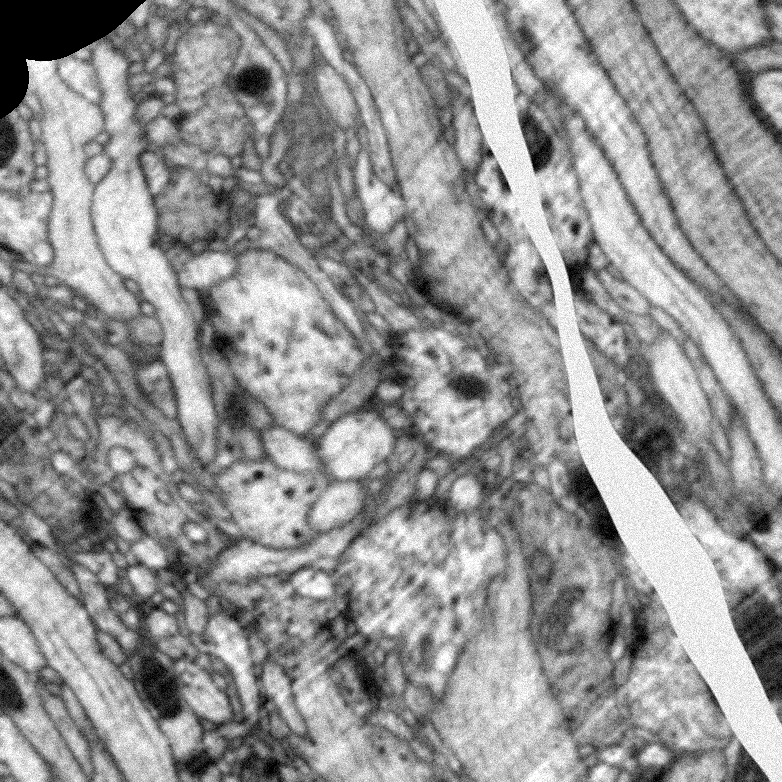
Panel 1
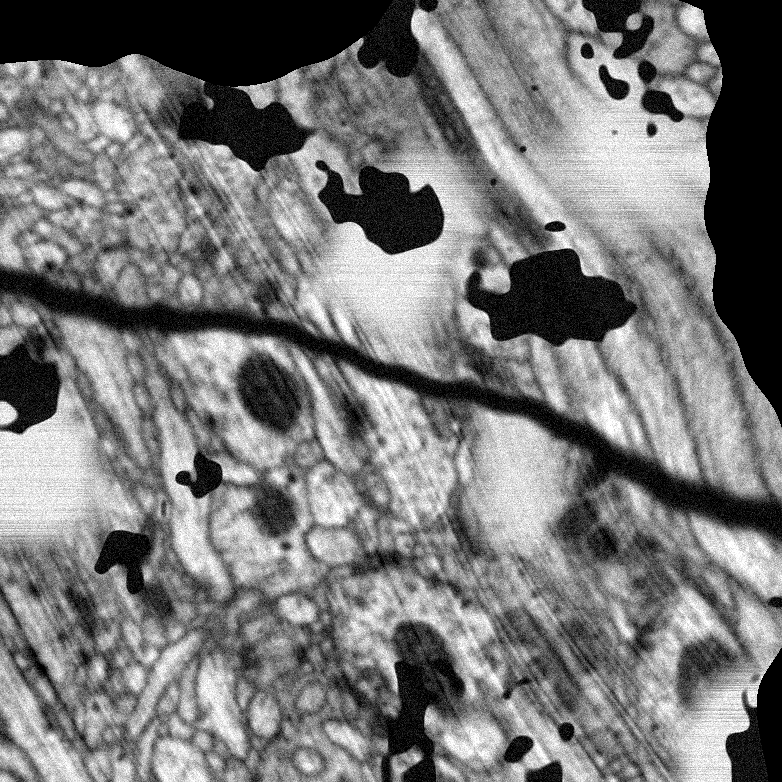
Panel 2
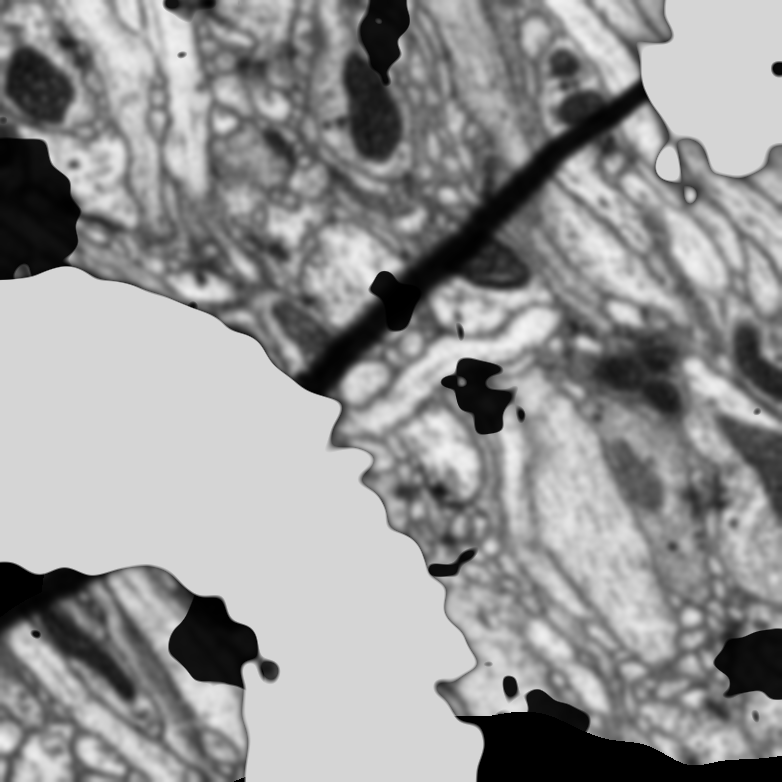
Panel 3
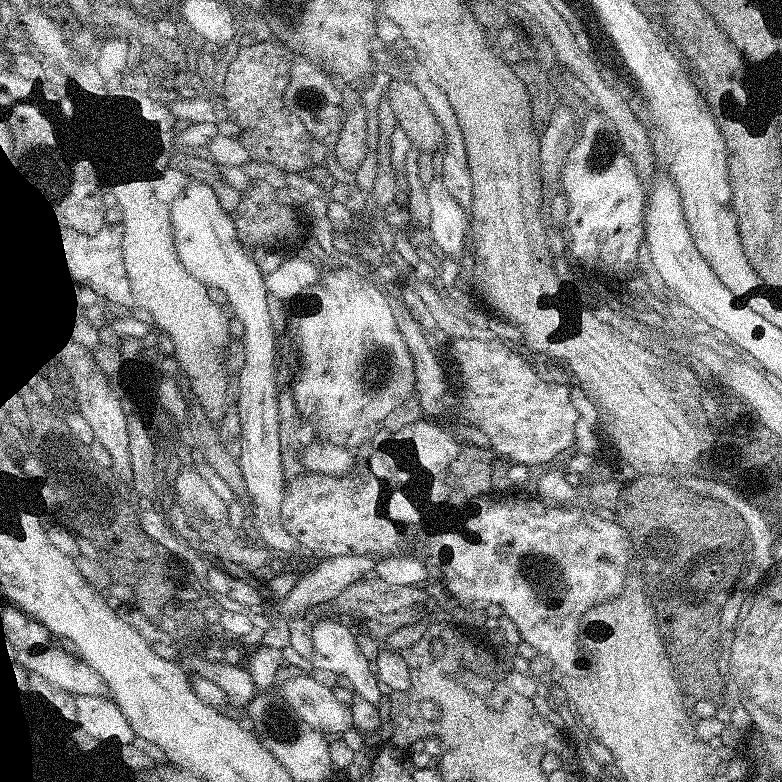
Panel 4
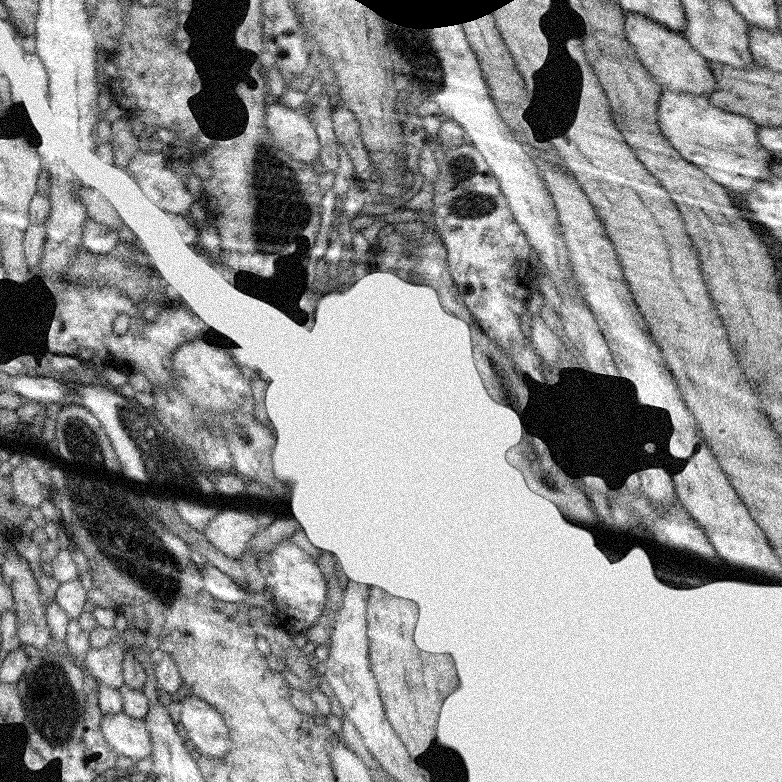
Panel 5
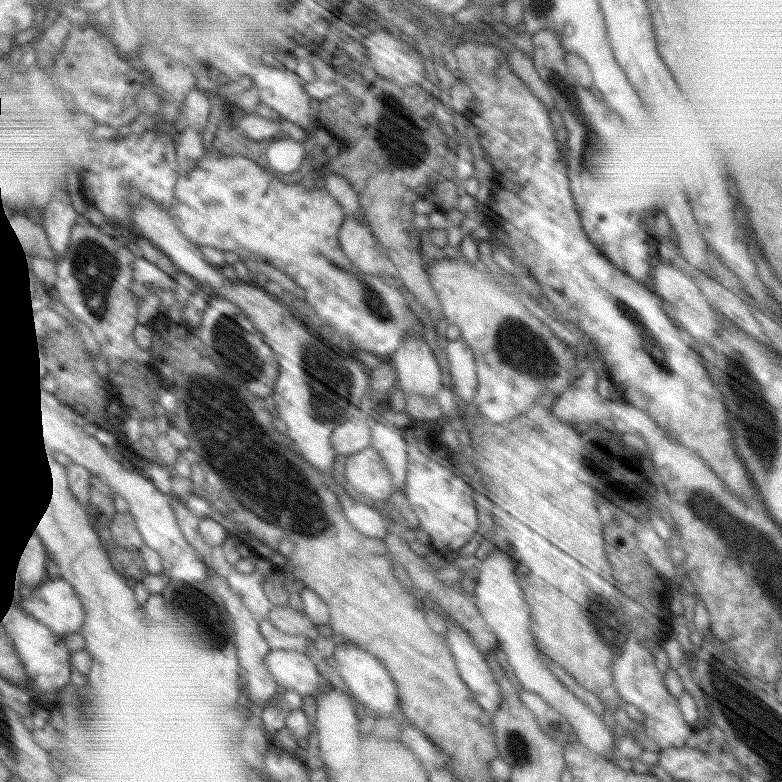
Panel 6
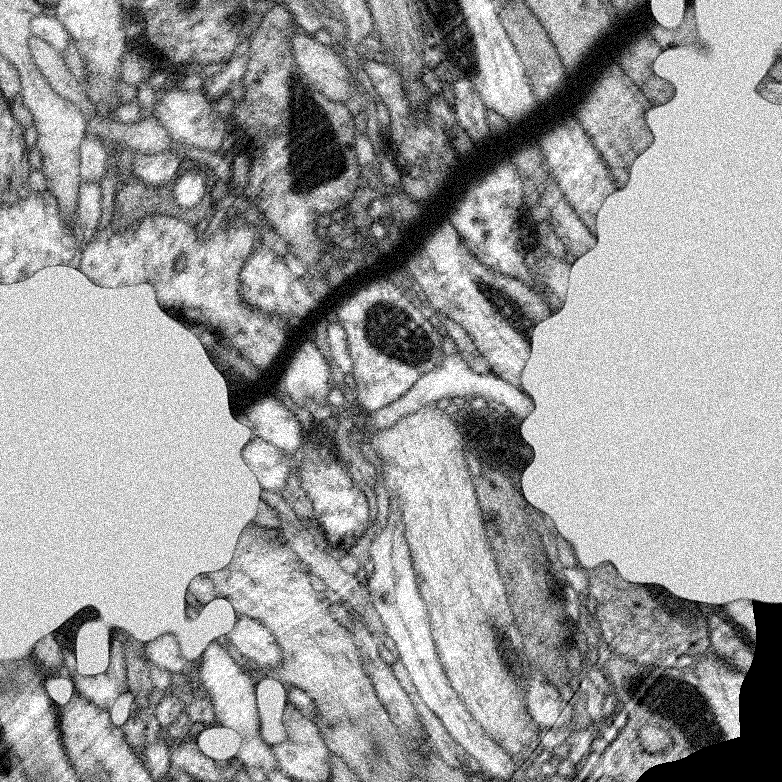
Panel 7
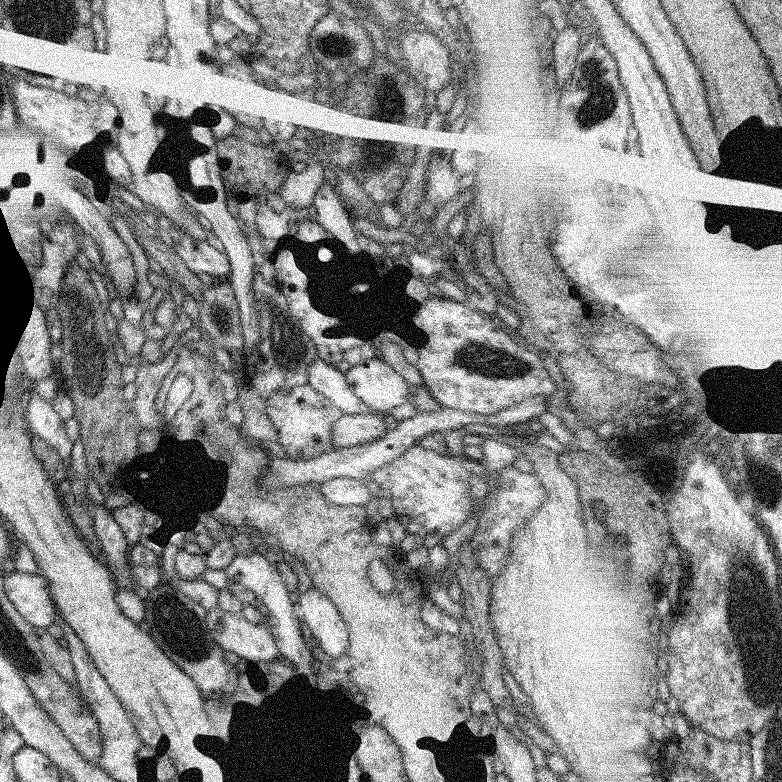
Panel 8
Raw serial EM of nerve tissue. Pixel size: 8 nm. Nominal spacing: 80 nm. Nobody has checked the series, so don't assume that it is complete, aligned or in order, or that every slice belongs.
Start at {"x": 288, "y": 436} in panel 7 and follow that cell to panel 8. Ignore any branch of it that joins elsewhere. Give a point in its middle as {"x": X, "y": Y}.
{"x": 323, "y": 379}

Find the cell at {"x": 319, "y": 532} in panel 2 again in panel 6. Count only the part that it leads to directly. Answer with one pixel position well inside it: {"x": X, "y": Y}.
{"x": 365, "y": 472}

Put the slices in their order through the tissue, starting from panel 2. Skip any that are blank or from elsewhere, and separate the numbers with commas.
2, 4, 1, 8, 3, 5, 7, 6

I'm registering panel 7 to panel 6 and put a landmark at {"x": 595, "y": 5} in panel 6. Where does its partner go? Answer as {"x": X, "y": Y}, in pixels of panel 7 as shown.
{"x": 509, "y": 53}

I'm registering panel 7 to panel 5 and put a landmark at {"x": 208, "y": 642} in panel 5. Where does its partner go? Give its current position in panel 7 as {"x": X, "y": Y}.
{"x": 246, "y": 560}

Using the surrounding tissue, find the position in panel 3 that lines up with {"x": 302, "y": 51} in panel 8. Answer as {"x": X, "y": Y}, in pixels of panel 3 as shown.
{"x": 282, "y": 50}

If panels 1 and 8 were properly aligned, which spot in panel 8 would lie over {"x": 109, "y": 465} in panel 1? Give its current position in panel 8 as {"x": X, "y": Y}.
{"x": 171, "y": 395}

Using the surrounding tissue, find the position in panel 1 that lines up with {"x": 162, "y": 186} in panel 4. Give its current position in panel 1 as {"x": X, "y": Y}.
{"x": 94, "y": 167}

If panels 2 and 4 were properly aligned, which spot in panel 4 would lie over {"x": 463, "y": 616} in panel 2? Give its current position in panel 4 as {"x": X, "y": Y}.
{"x": 596, "y": 536}

